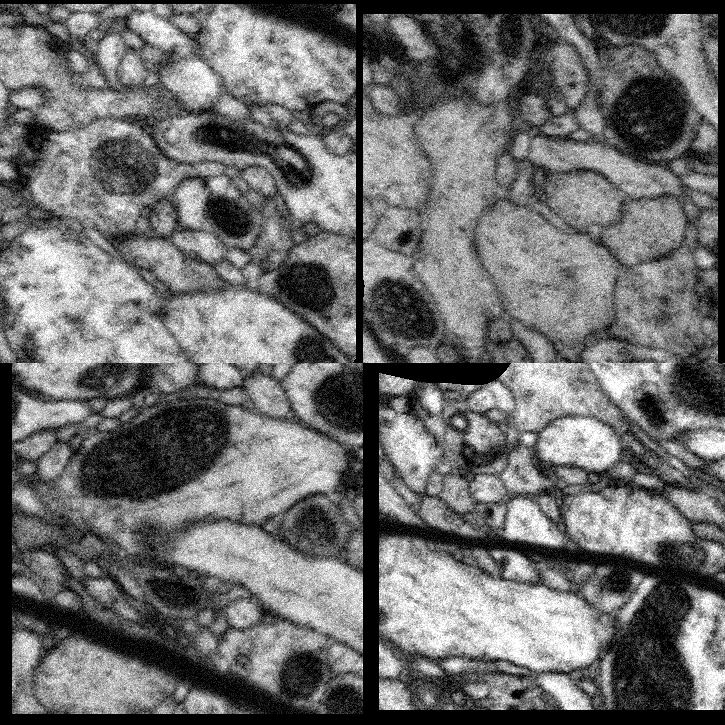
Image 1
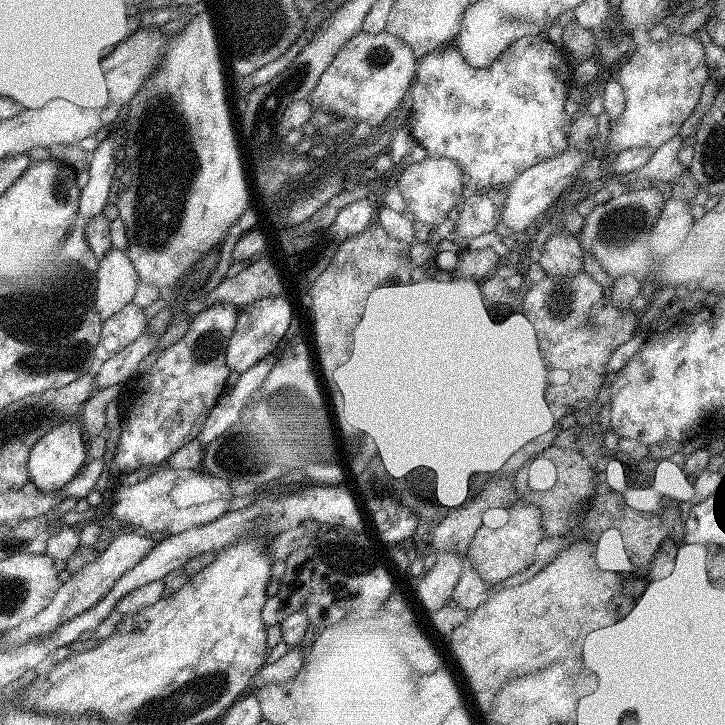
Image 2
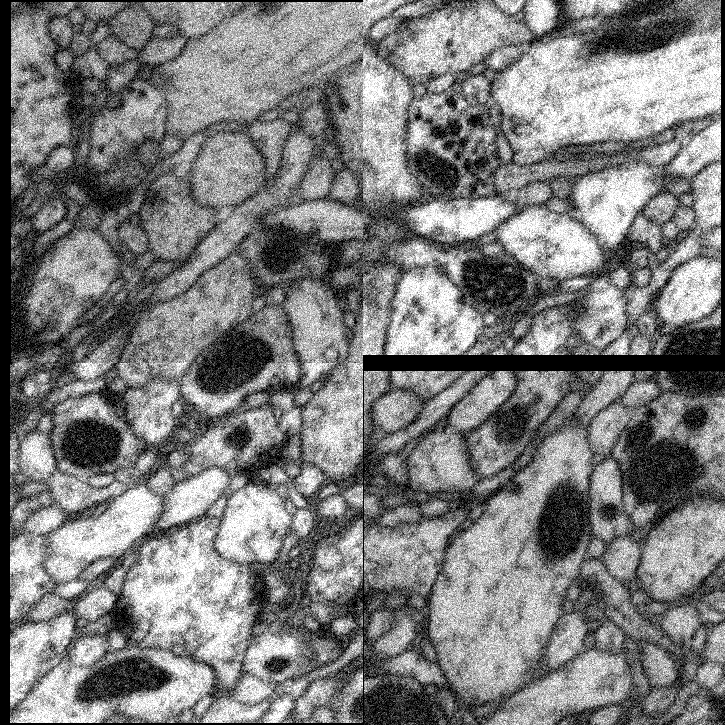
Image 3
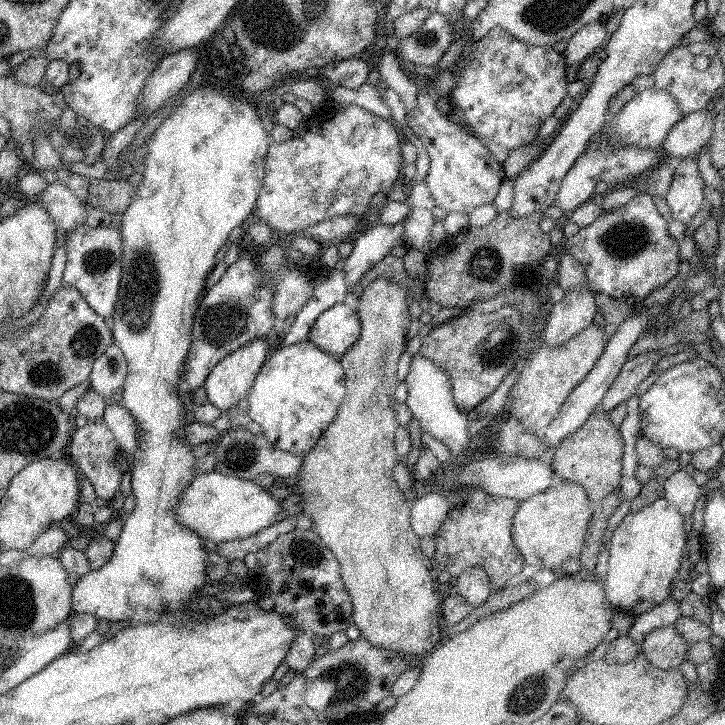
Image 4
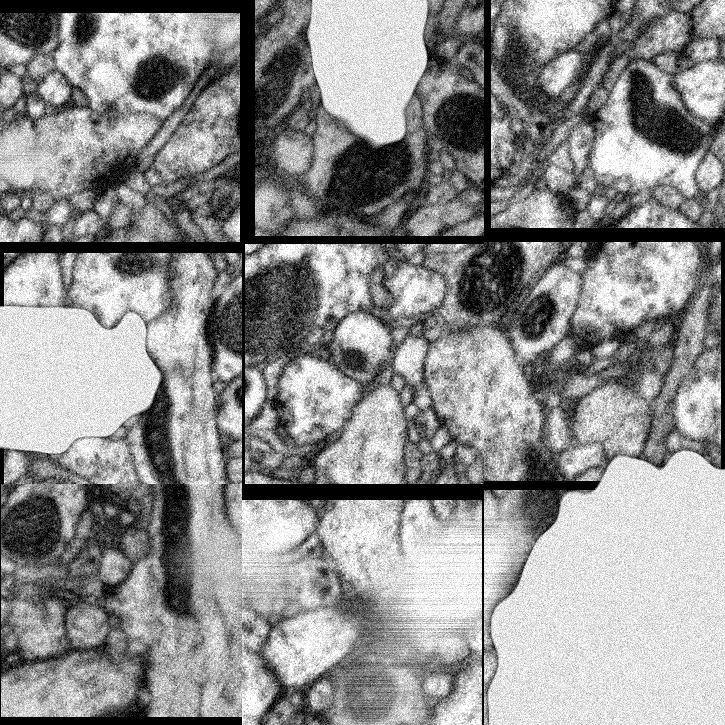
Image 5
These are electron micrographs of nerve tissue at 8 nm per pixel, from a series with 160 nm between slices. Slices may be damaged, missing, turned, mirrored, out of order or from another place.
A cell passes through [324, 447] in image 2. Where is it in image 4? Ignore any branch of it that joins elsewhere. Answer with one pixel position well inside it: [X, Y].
[295, 397]

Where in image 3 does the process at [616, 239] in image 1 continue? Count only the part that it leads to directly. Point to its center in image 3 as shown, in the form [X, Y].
[174, 224]

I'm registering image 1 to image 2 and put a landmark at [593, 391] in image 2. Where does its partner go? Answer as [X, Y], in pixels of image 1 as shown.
[40, 227]

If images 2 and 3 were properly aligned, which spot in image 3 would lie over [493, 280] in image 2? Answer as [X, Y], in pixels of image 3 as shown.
[220, 420]

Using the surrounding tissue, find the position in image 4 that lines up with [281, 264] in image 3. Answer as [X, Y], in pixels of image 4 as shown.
[470, 445]

